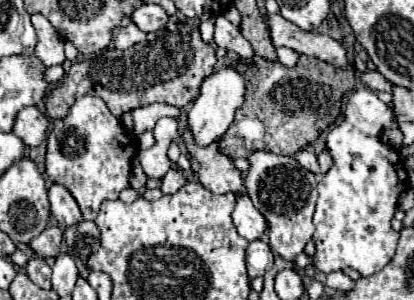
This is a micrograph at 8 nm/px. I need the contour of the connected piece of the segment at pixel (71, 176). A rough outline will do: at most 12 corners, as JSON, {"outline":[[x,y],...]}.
{"outline":[[83,96],[47,138],[47,176],[85,220],[129,188],[135,140]]}

